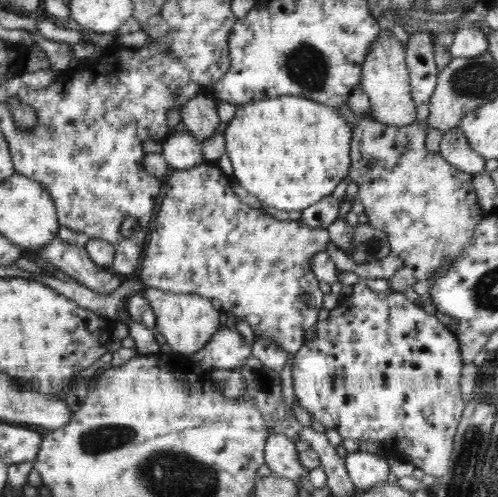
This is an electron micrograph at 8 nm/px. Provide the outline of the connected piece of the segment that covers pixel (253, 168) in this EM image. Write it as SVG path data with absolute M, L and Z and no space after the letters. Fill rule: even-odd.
M282 95L241 104L235 115L222 128L225 153L233 166L232 177L250 194L255 194L264 206L301 211L332 194L336 185L349 174L352 127L337 108L306 97ZM330 170L334 170L336 176L330 176Z

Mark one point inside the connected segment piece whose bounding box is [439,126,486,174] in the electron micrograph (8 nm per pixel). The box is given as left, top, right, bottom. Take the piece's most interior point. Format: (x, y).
(454, 147)

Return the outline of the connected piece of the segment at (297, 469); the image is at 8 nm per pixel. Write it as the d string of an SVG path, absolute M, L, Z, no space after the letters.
M268 433L265 444L265 464L270 467L272 474L297 481L300 476L308 476L309 471L298 461L299 452L295 442L282 433Z

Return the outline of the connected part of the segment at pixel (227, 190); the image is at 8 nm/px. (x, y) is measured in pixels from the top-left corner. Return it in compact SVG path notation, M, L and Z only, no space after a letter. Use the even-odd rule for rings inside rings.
M208 160L187 169L172 169L164 178L166 181L166 193L162 200L162 206L156 214L156 227L151 229L148 246L144 249L144 259L142 260L141 282L150 288L157 288L170 293L196 294L208 298L219 298L222 303L222 310L231 311L237 319L246 321L252 327L256 336L268 338L276 346L284 348L289 354L298 353L305 344L305 333L318 321L318 312L321 309L323 297L317 276L311 271L310 257L316 252L325 251L330 236L327 229L312 228L302 220L293 219L283 221L278 220L272 215L262 210L251 208L248 204L242 202L240 197L234 193L231 187L232 178L223 173L215 163ZM306 296L311 300L308 304L304 303Z

